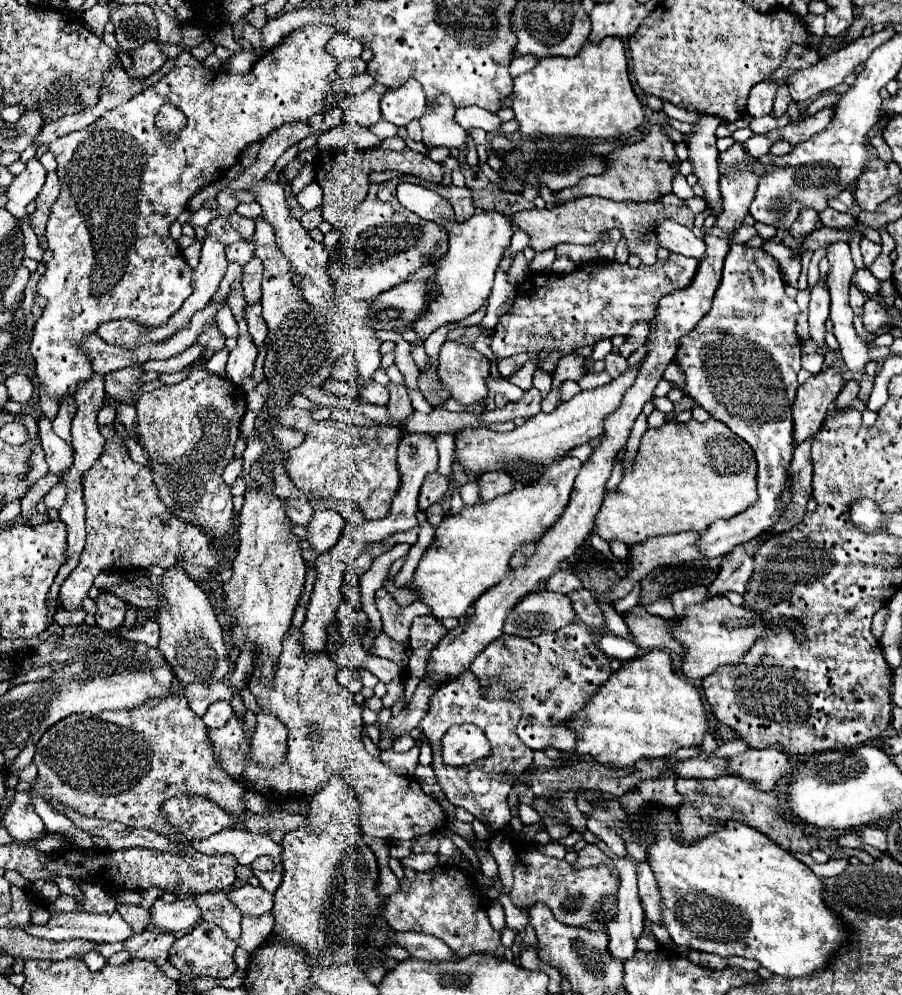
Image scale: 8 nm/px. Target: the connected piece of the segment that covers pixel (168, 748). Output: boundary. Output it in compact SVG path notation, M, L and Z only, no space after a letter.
M172 694L166 698L154 698L130 710L106 710L94 716L66 716L66 720L60 720L58 724L54 724L54 728L48 728L36 746L38 748L34 754L34 764L38 766L38 778L30 792L42 800L54 798L64 806L74 808L82 816L116 820L130 828L146 828L156 834L168 836L170 840L180 840L182 830L172 826L162 812L164 802L178 792L208 796L222 810L238 818L248 814L244 806L244 786L236 782L228 772L224 772L222 766L218 766L206 726L202 718L198 718L188 708L186 696Z

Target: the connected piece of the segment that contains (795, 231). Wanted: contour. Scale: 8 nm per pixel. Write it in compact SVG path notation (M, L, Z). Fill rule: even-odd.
M804 210L802 216L798 216L798 220L790 226L790 234L792 234L794 238L806 238L810 232L816 230L818 220L820 220L818 212L814 212L814 210Z

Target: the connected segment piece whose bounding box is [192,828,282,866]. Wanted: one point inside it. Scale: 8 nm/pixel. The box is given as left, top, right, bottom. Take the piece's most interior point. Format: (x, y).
(244, 846)

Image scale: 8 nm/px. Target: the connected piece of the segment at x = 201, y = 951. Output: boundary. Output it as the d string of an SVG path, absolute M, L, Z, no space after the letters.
M206 920L198 922L188 934L178 938L168 954L168 960L172 966L176 966L180 972L190 976L212 976L212 978L230 978L236 972L234 964L234 950L236 944L216 926Z

